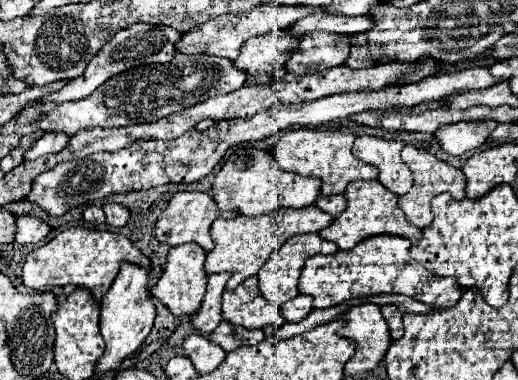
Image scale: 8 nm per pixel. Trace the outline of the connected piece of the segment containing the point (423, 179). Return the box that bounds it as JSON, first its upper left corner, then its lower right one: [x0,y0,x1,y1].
[400,146,466,228]

